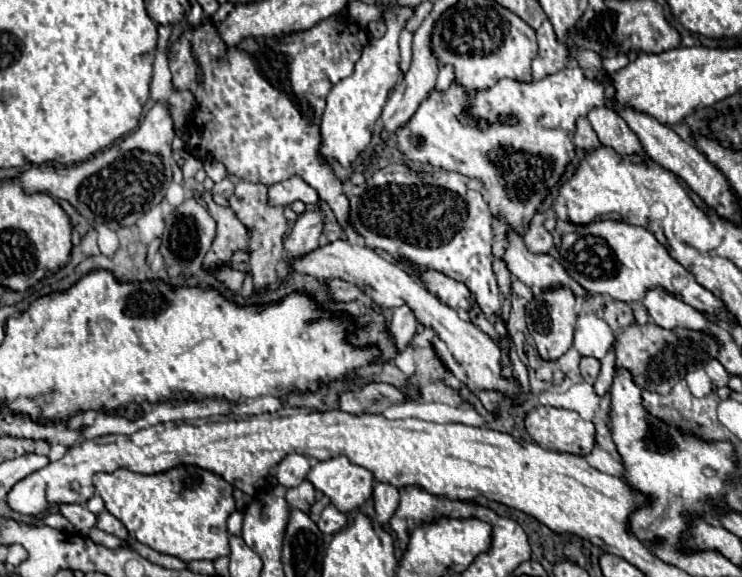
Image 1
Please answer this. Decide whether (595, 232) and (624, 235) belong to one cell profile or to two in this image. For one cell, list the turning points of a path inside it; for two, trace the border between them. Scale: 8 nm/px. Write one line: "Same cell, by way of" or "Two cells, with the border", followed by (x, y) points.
Same cell, by way of (612, 229)

